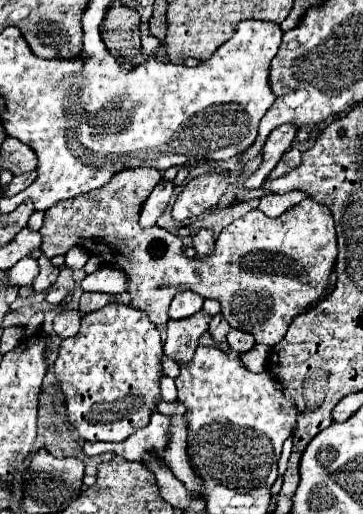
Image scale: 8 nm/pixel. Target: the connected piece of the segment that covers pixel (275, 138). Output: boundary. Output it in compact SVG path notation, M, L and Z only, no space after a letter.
M283 125L283 127L277 127L275 131L271 131L271 135L267 137L267 141L263 145L263 161L261 161L259 169L249 177L249 189L261 187L261 183L267 179L267 175L279 163L281 155L291 147L295 133L297 133L297 129L293 125Z

